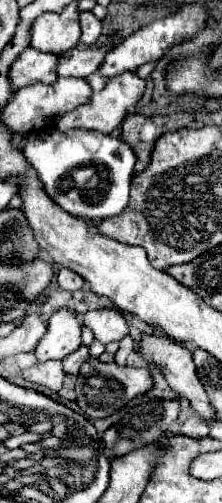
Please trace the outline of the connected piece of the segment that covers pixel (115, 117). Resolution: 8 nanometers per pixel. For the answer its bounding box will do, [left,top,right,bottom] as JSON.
[56,72,146,134]

